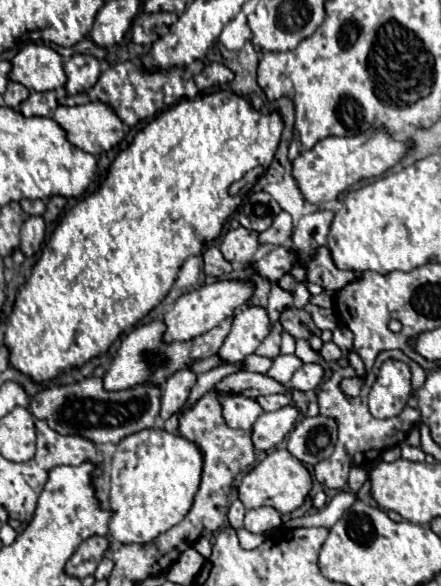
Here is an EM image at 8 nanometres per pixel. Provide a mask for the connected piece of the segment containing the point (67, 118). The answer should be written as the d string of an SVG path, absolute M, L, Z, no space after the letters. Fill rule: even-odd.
M100 102L58 106L52 118L64 128L66 138L88 154L100 154L124 138L122 120Z

